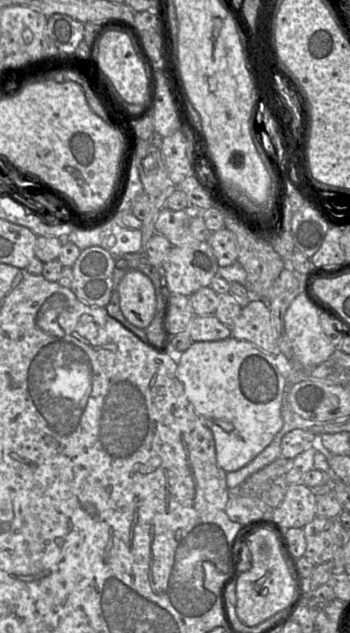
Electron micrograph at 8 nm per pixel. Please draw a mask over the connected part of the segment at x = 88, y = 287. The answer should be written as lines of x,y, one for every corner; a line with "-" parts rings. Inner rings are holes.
100,246
82,250
72,266
70,290
85,305
105,308
114,291
115,261
116,258

